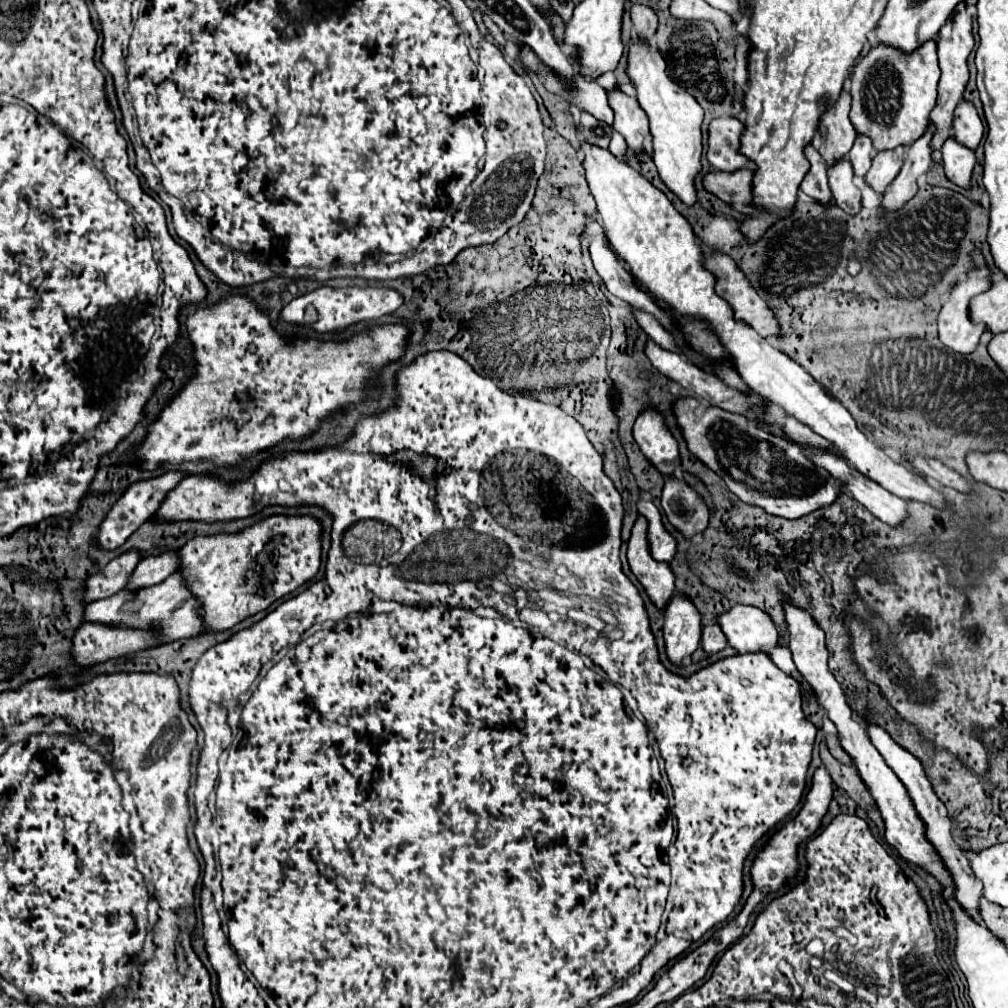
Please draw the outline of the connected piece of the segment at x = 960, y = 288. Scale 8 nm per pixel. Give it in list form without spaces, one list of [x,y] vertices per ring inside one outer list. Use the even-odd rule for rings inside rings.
[[[974,251],[972,257],[974,257],[974,261],[976,261],[980,273],[968,271],[968,279],[962,281],[962,283],[958,283],[958,285],[950,291],[946,303],[942,305],[942,309],[940,309],[940,313],[938,313],[938,333],[940,333],[940,341],[942,341],[948,349],[952,349],[952,351],[956,351],[956,353],[962,353],[962,355],[968,355],[968,353],[972,353],[972,351],[978,347],[980,335],[982,335],[984,329],[986,329],[982,323],[976,325],[976,323],[972,323],[972,321],[968,319],[968,303],[970,303],[970,299],[972,299],[974,295],[980,295],[982,291],[986,291],[986,289],[990,287],[990,271],[988,271],[988,267],[984,265],[982,253],[980,253],[980,251]]]

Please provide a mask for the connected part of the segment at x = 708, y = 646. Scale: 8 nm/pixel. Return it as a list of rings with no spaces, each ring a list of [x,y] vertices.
[[[708,625],[702,631],[702,649],[706,653],[718,653],[726,647],[726,637],[722,635],[722,631],[716,625]]]

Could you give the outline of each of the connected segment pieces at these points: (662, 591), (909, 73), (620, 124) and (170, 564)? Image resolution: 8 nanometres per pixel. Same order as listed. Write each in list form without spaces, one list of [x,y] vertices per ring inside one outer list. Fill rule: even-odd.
[[[638,517],[632,537],[628,541],[628,563],[640,585],[646,589],[650,601],[664,611],[674,593],[674,575],[666,563],[658,563],[650,557],[646,539],[646,519]]]
[[[934,41],[924,43],[912,55],[904,55],[896,49],[878,45],[866,57],[860,57],[850,75],[852,81],[852,111],[850,121],[858,135],[872,139],[876,153],[870,171],[866,173],[866,183],[876,191],[884,193],[886,187],[898,175],[904,163],[904,147],[910,147],[928,129],[928,115],[936,103],[940,69],[936,63]],[[904,145],[904,147],[898,147]],[[896,147],[896,149],[892,149]],[[892,149],[892,151],[888,151]]]
[[[606,89],[608,101],[614,111],[614,129],[620,131],[630,149],[644,149],[644,135],[648,133],[648,117],[642,111],[636,97],[622,93],[620,89]]]
[[[176,551],[160,553],[156,557],[144,557],[138,567],[134,569],[130,583],[124,587],[126,591],[138,591],[144,587],[152,587],[162,583],[166,577],[170,577],[178,567]]]

